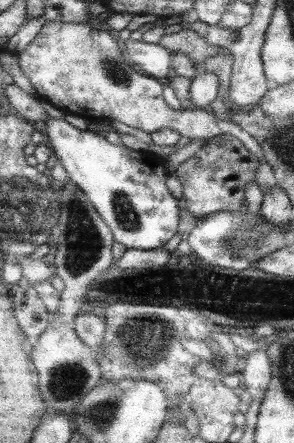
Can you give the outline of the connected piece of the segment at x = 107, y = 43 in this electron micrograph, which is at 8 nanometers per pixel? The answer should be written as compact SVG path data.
M46 21L26 49L18 54L18 66L30 80L37 97L66 113L96 122L116 120L148 134L170 129L190 140L224 134L237 138L258 160L264 157L258 141L231 119L220 120L205 109L173 109L164 100L163 84L134 68L122 49L122 42L113 32L99 31L87 24Z

